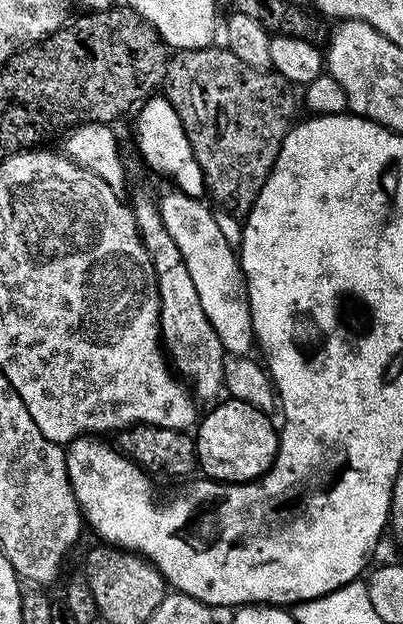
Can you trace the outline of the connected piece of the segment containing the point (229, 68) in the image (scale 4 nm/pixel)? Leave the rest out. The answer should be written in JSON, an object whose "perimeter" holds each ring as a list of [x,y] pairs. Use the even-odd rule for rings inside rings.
{"perimeter":[[[217,44],[203,49],[176,49],[169,55],[171,57],[164,61],[160,89],[168,103],[172,103],[188,135],[192,155],[196,155],[196,163],[200,163],[200,171],[204,175],[209,200],[219,210],[222,208],[230,213],[245,215],[256,203],[260,187],[264,187],[280,155],[286,132],[295,124],[294,112],[298,105],[300,109],[299,94],[298,97],[294,94],[295,86],[280,74],[248,67],[248,63],[243,63],[230,49]]]}

